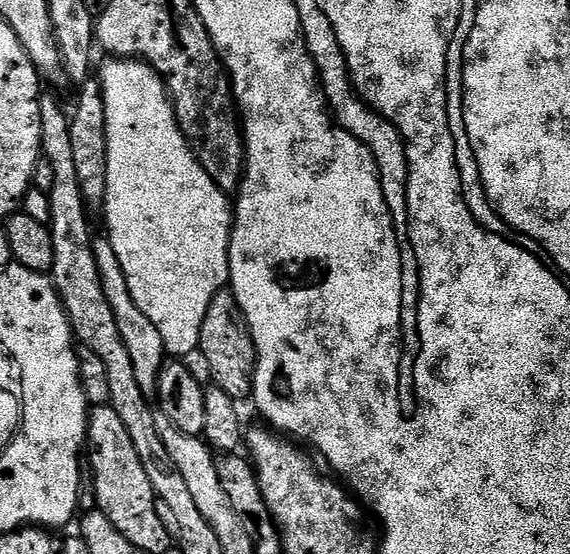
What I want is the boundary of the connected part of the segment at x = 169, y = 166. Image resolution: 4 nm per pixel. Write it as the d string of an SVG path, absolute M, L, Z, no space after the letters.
M108 57L105 60L98 72L98 78L106 105L108 160L106 161L106 197L102 208L104 223L108 226L106 237L110 241L110 245L114 245L114 254L118 256L118 261L122 264L123 271L126 272L126 285L130 285L130 297L134 297L134 305L138 305L138 309L142 309L142 313L146 313L146 318L158 328L165 352L172 357L188 357L184 355L190 354L191 351L195 352L199 348L202 321L206 321L206 309L210 309L210 301L214 301L214 297L219 291L225 290L229 286L230 257L228 250L232 240L234 207L226 192L218 185L214 185L210 173L206 173L206 169L202 169L202 165L190 149L190 145L176 120L176 111L172 108L168 89L164 86L164 81L156 70L150 64L140 62L139 59Z

